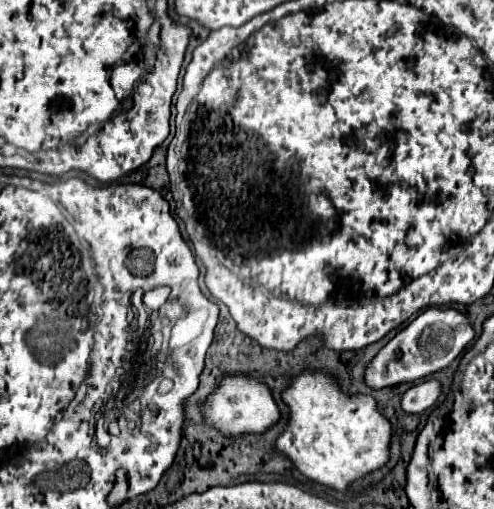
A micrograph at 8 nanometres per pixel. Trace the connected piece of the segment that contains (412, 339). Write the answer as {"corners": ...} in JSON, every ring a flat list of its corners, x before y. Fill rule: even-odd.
{"corners":[[430,307,420,313,408,327,404,327,366,367,366,383,374,389,386,385,400,385,408,381,416,381,420,377,432,375,444,367,448,367,460,351,464,351,474,341,474,327,466,313,456,309,438,309]]}

